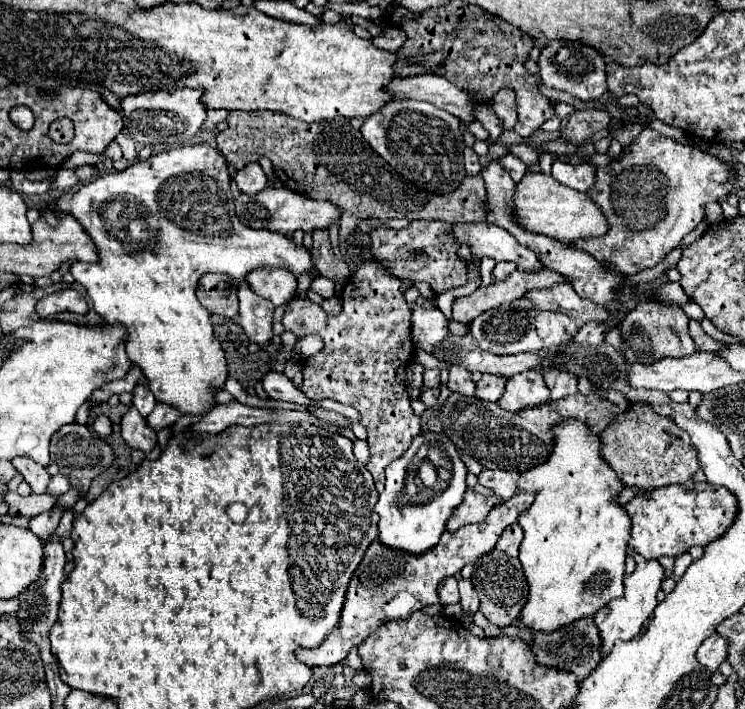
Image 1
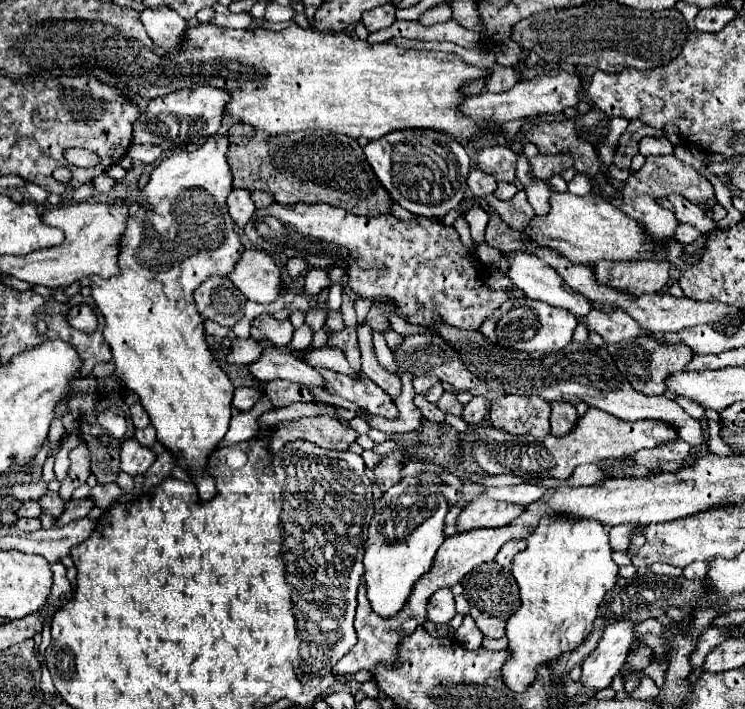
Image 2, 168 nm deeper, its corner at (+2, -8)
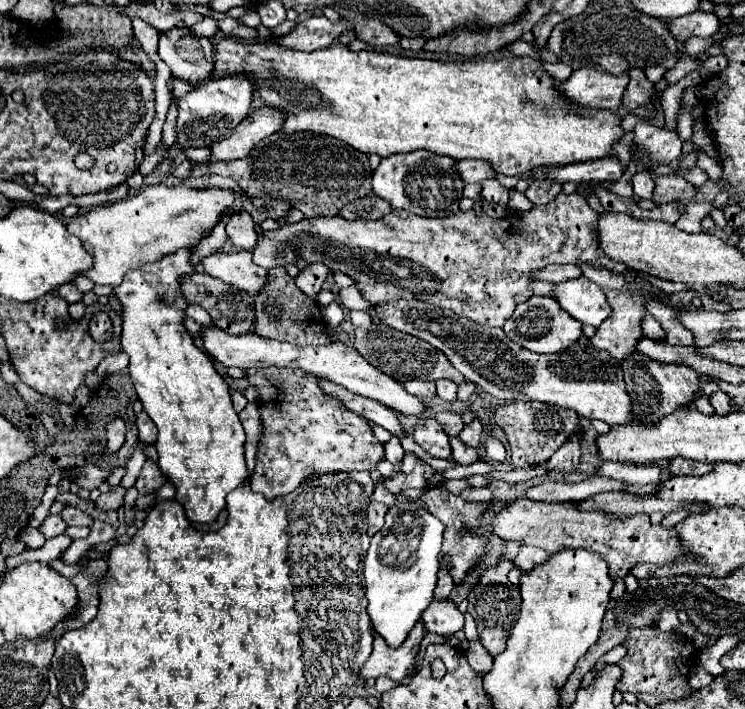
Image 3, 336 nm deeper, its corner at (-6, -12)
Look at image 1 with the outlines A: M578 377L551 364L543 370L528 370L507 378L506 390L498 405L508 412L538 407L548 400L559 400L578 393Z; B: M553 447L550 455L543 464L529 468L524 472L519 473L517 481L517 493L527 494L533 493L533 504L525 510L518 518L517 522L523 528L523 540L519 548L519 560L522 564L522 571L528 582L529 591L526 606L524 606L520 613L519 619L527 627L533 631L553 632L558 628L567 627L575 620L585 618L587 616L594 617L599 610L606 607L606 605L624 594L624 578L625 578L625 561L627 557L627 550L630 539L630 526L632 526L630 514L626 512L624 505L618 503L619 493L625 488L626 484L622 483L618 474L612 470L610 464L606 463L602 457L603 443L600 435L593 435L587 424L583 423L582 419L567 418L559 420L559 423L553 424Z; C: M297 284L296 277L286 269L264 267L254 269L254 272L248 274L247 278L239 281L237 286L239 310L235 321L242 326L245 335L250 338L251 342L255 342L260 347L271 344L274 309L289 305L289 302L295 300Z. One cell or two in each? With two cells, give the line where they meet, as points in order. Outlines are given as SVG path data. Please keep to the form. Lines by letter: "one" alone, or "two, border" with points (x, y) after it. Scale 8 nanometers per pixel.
A: two, border (541, 371), (543, 382), (549, 390), (549, 399)
B: one
C: two, border (244, 280), (259, 294), (275, 307)

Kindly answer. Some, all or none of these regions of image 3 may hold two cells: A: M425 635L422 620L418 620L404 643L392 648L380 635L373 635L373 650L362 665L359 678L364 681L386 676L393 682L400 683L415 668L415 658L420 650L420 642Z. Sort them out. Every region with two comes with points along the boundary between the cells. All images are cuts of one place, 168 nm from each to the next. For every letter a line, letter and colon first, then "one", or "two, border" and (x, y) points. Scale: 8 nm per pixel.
A: one

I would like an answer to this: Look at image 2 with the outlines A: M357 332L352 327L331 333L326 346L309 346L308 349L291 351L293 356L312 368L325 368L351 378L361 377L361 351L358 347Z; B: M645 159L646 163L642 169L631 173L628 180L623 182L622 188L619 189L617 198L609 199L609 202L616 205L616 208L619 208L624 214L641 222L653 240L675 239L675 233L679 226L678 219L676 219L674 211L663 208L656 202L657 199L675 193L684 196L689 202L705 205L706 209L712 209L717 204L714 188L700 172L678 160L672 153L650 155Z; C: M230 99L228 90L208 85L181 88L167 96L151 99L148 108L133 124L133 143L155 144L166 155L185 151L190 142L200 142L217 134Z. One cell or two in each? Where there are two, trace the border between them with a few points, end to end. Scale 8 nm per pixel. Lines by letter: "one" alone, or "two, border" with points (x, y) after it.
A: two, border (327, 345), (335, 345), (343, 353), (348, 363), (354, 369), (360, 371)
B: one
C: one

